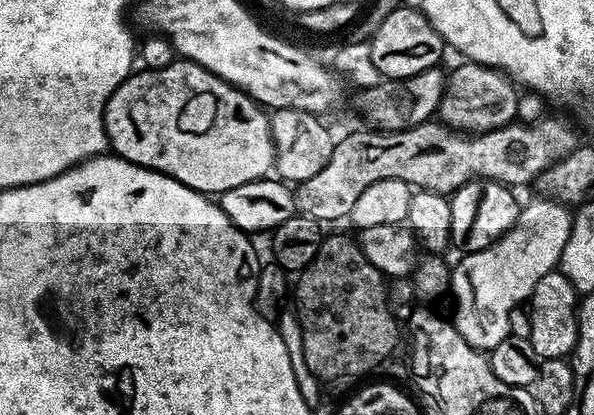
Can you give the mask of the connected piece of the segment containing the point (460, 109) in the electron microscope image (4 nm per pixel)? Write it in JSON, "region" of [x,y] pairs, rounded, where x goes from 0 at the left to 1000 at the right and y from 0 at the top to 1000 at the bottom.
{"region":[[[786,145],[776,152],[763,178],[753,181],[737,267],[739,292],[763,313],[790,323],[808,323],[813,313],[854,304],[869,284],[870,200],[847,169],[835,169],[828,159],[813,159]]]}

